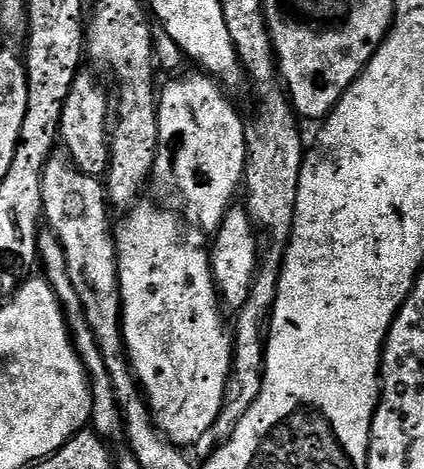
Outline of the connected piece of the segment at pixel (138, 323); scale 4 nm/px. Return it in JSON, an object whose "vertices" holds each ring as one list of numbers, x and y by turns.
{"vertices":[[138,202,128,212,129,220,115,231,117,279,121,283,121,337,157,430,177,447,188,449,212,432,223,409,225,387,233,372,235,335,221,316,223,303,213,277,211,251,207,243,205,247,206,236,196,230,184,231,171,212,145,202]]}

